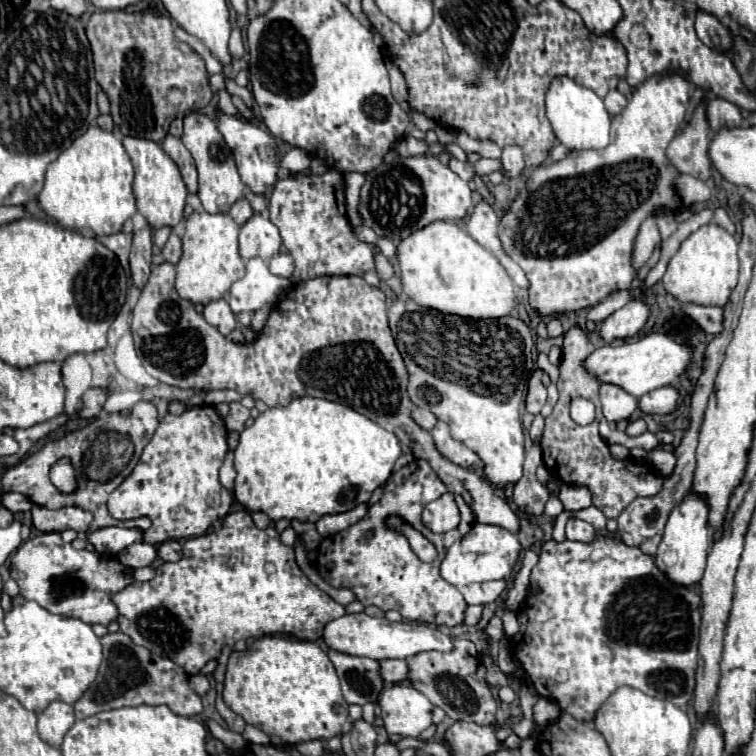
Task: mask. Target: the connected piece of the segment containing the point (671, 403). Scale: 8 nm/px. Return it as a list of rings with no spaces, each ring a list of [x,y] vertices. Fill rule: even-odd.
[[[659,387],[639,399],[639,407],[643,413],[655,413],[655,415],[667,415],[677,409],[679,391],[675,387]]]

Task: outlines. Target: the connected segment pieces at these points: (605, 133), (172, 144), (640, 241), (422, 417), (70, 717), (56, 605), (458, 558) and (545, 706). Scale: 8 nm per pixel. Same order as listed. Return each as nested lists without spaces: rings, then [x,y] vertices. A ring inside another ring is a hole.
[[[555,77],[545,95],[545,109],[555,137],[567,149],[603,149],[609,145],[611,115],[605,111],[603,99],[591,89],[577,85],[569,77]]]
[[[167,135],[163,139],[163,151],[177,163],[181,175],[183,175],[183,181],[187,185],[187,191],[189,193],[197,193],[197,169],[195,169],[195,161],[191,157],[191,153],[185,149],[185,145],[181,143],[181,139],[173,137],[173,135]]]
[[[649,215],[641,229],[639,229],[639,235],[635,239],[635,249],[633,249],[633,267],[643,267],[643,263],[651,257],[655,245],[661,241],[659,237],[659,229],[657,229],[657,223],[655,223],[655,217]]]
[[[415,407],[413,413],[411,413],[411,417],[413,417],[413,421],[415,421],[419,427],[423,427],[423,429],[427,429],[427,431],[431,431],[431,429],[435,427],[435,423],[437,423],[437,417],[435,417],[429,409],[421,409],[421,407]]]
[[[53,701],[43,713],[39,713],[39,735],[51,747],[61,747],[65,733],[75,723],[73,705],[63,701]]]
[[[43,533],[27,539],[11,557],[11,577],[17,581],[25,599],[37,601],[49,613],[75,617],[83,623],[99,623],[105,627],[117,621],[119,615],[111,595],[131,583],[131,575],[125,575],[125,567],[117,559],[103,557],[97,551],[77,551],[65,543],[59,533]]]
[[[475,523],[467,535],[455,541],[441,563],[441,577],[455,585],[469,605],[485,605],[497,601],[517,565],[521,545],[517,535],[497,525]]]
[[[545,697],[533,705],[533,719],[541,727],[553,723],[559,717],[559,713],[561,713],[561,709],[551,699],[545,699]]]

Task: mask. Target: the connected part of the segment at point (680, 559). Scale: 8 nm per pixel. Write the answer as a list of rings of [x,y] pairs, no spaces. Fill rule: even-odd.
[[[689,493],[669,515],[663,539],[659,543],[657,555],[655,555],[655,565],[659,567],[659,571],[665,573],[665,577],[671,583],[683,585],[683,587],[693,587],[695,583],[701,581],[703,571],[705,571],[705,559],[707,559],[707,551],[711,547],[711,531],[707,525],[707,503],[703,495],[695,495]]]

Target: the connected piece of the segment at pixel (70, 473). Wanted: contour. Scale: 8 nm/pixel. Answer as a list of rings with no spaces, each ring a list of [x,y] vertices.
[[[63,457],[59,459],[51,471],[49,471],[49,477],[51,477],[51,483],[63,493],[63,495],[71,495],[77,491],[77,473],[75,473],[75,467],[71,463],[69,457]]]

